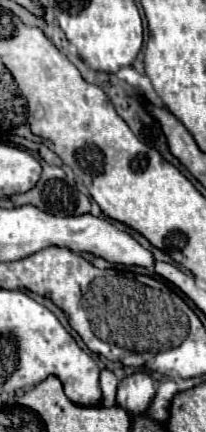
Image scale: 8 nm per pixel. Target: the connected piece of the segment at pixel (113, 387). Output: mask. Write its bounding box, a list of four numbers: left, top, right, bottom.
[101,369,117,407]

